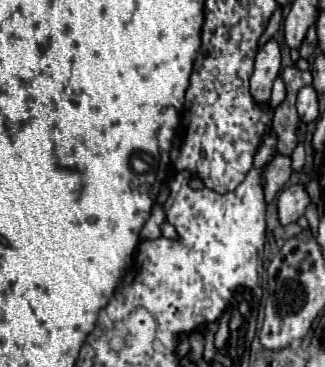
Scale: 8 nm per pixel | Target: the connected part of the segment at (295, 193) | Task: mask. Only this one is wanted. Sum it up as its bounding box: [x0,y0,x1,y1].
[279,185,309,225]

